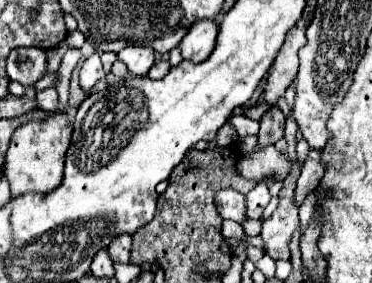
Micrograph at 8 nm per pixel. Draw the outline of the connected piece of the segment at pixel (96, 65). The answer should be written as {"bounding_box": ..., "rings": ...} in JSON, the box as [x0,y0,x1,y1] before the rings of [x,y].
{"bounding_box":[79,54,105,92],"rings":[[[93,54],[89,56],[83,66],[81,66],[81,72],[79,72],[79,86],[83,88],[83,92],[91,92],[95,88],[95,84],[99,80],[105,78],[105,72],[103,72],[103,66],[101,66],[101,58],[99,54]]]}

